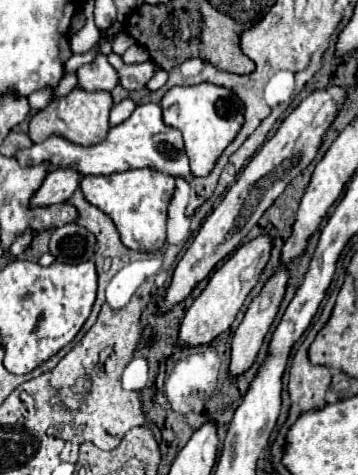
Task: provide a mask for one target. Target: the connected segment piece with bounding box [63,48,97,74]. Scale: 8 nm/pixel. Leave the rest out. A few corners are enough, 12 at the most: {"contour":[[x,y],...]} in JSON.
{"contour":[[97,48],[83,56],[73,56],[63,66],[65,74],[73,74],[79,66],[97,56]]}

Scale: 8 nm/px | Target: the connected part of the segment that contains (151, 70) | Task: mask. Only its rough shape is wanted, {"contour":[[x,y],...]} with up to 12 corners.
{"contour":[[119,54],[107,58],[127,90],[143,88],[161,70],[153,60],[127,66]]}

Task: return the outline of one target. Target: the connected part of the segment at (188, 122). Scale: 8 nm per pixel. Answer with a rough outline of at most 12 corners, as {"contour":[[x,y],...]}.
{"contour":[[215,84],[173,86],[163,122],[177,128],[193,176],[207,176],[243,124]]}

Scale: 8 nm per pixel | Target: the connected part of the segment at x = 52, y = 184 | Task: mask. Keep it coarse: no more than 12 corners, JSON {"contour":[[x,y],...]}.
{"contour":[[71,168],[47,174],[31,208],[67,202],[79,186]]}

